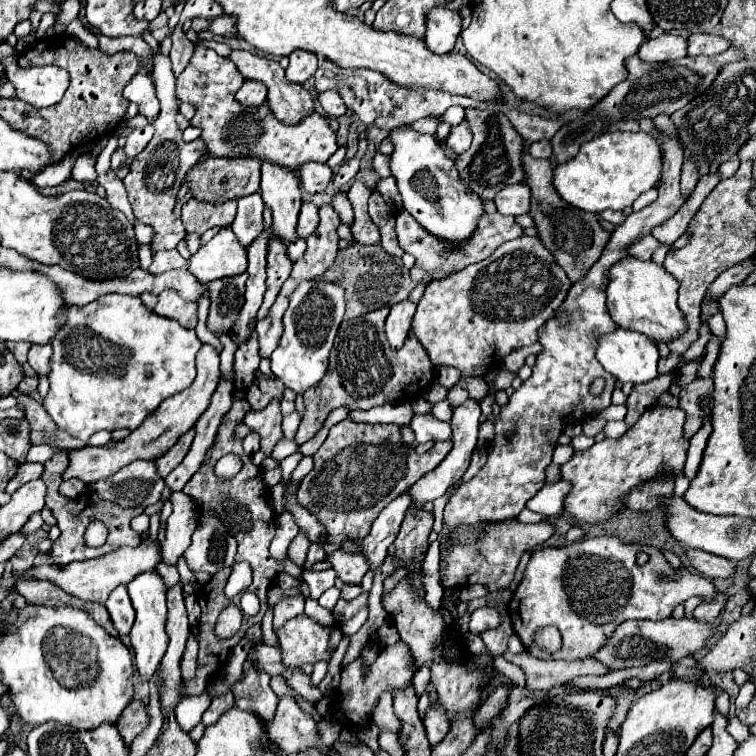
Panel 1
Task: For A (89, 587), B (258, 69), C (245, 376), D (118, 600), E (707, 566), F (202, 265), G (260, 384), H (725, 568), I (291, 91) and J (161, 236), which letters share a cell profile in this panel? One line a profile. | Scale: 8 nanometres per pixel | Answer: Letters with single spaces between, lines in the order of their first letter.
A
B I
C
D
E H
F
G
J

